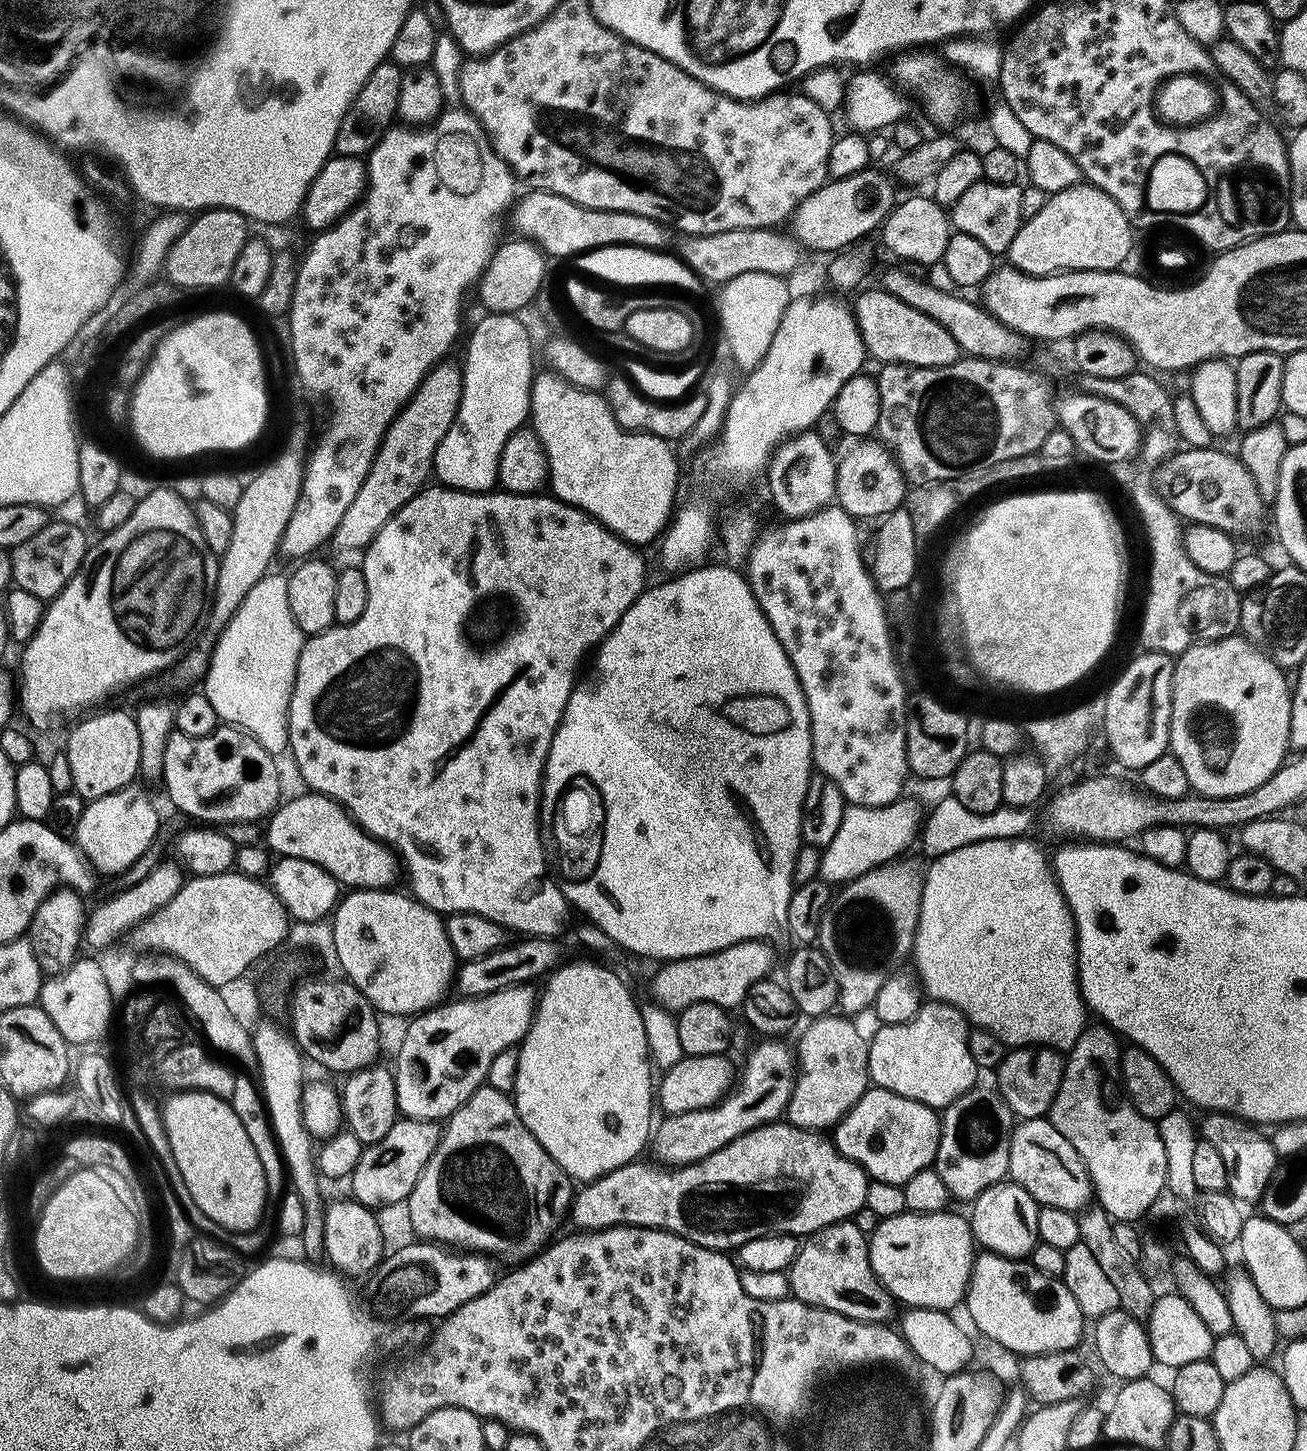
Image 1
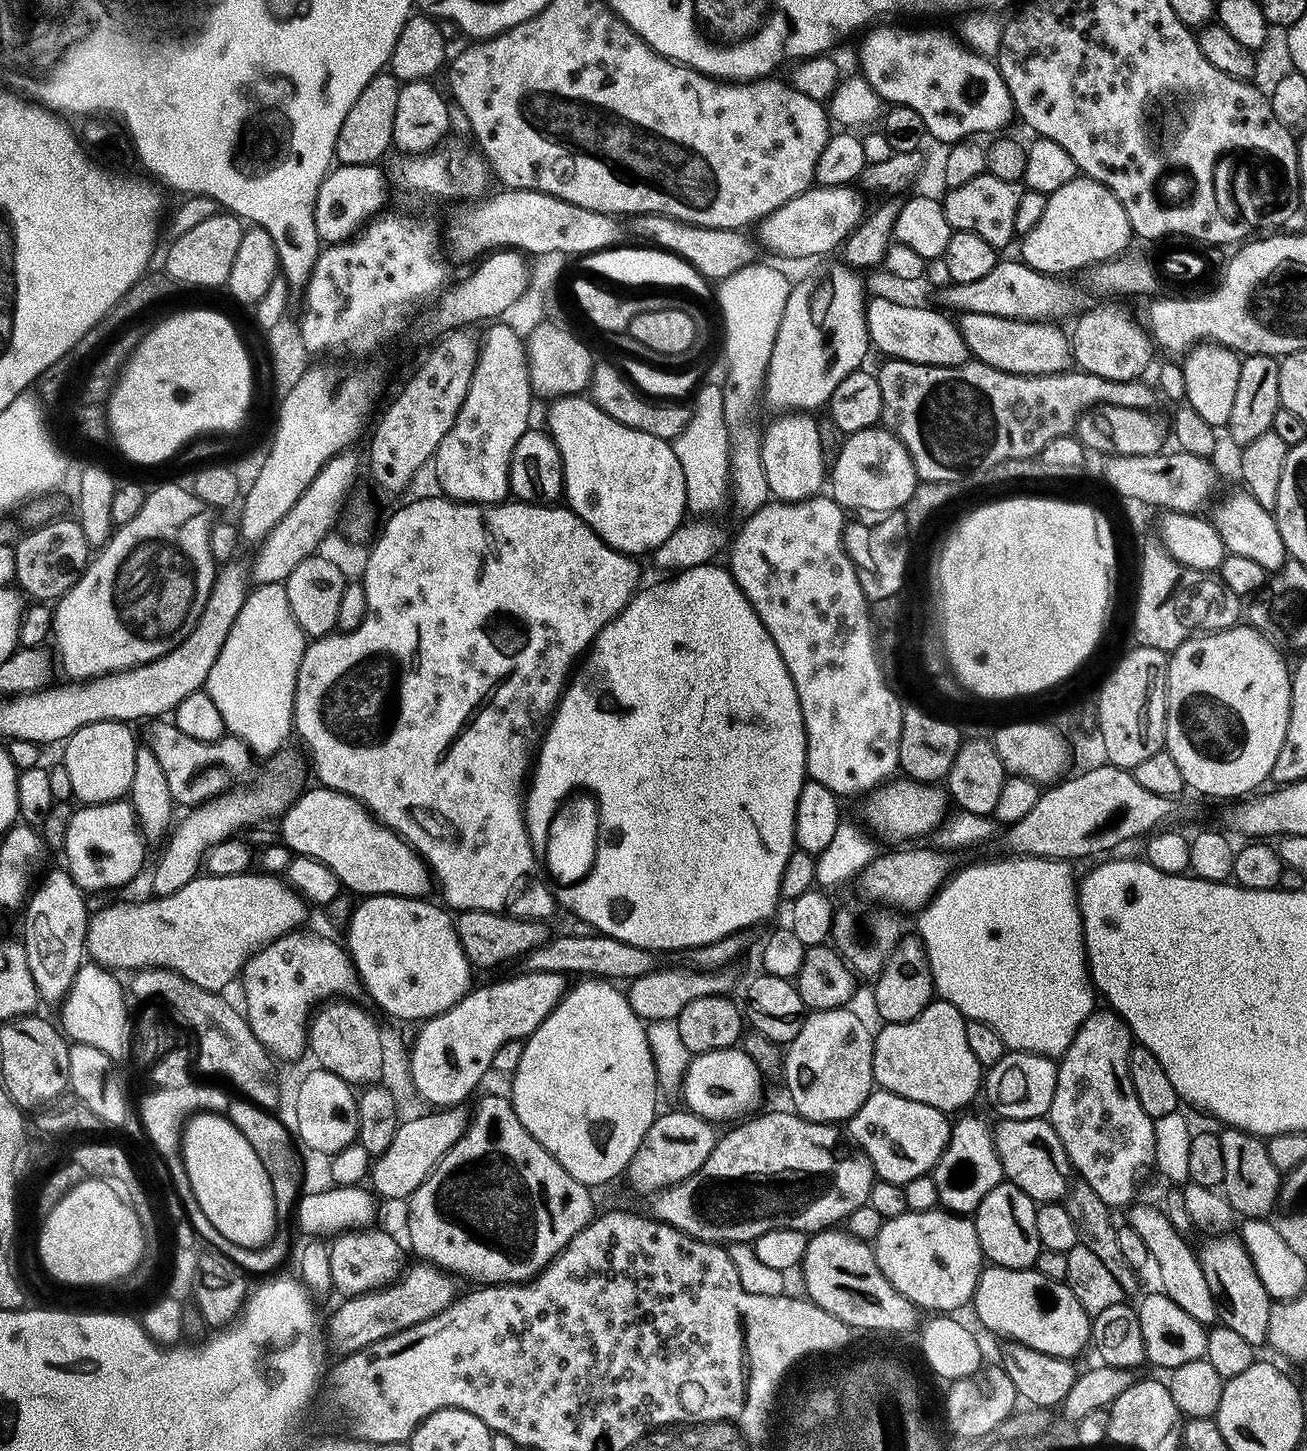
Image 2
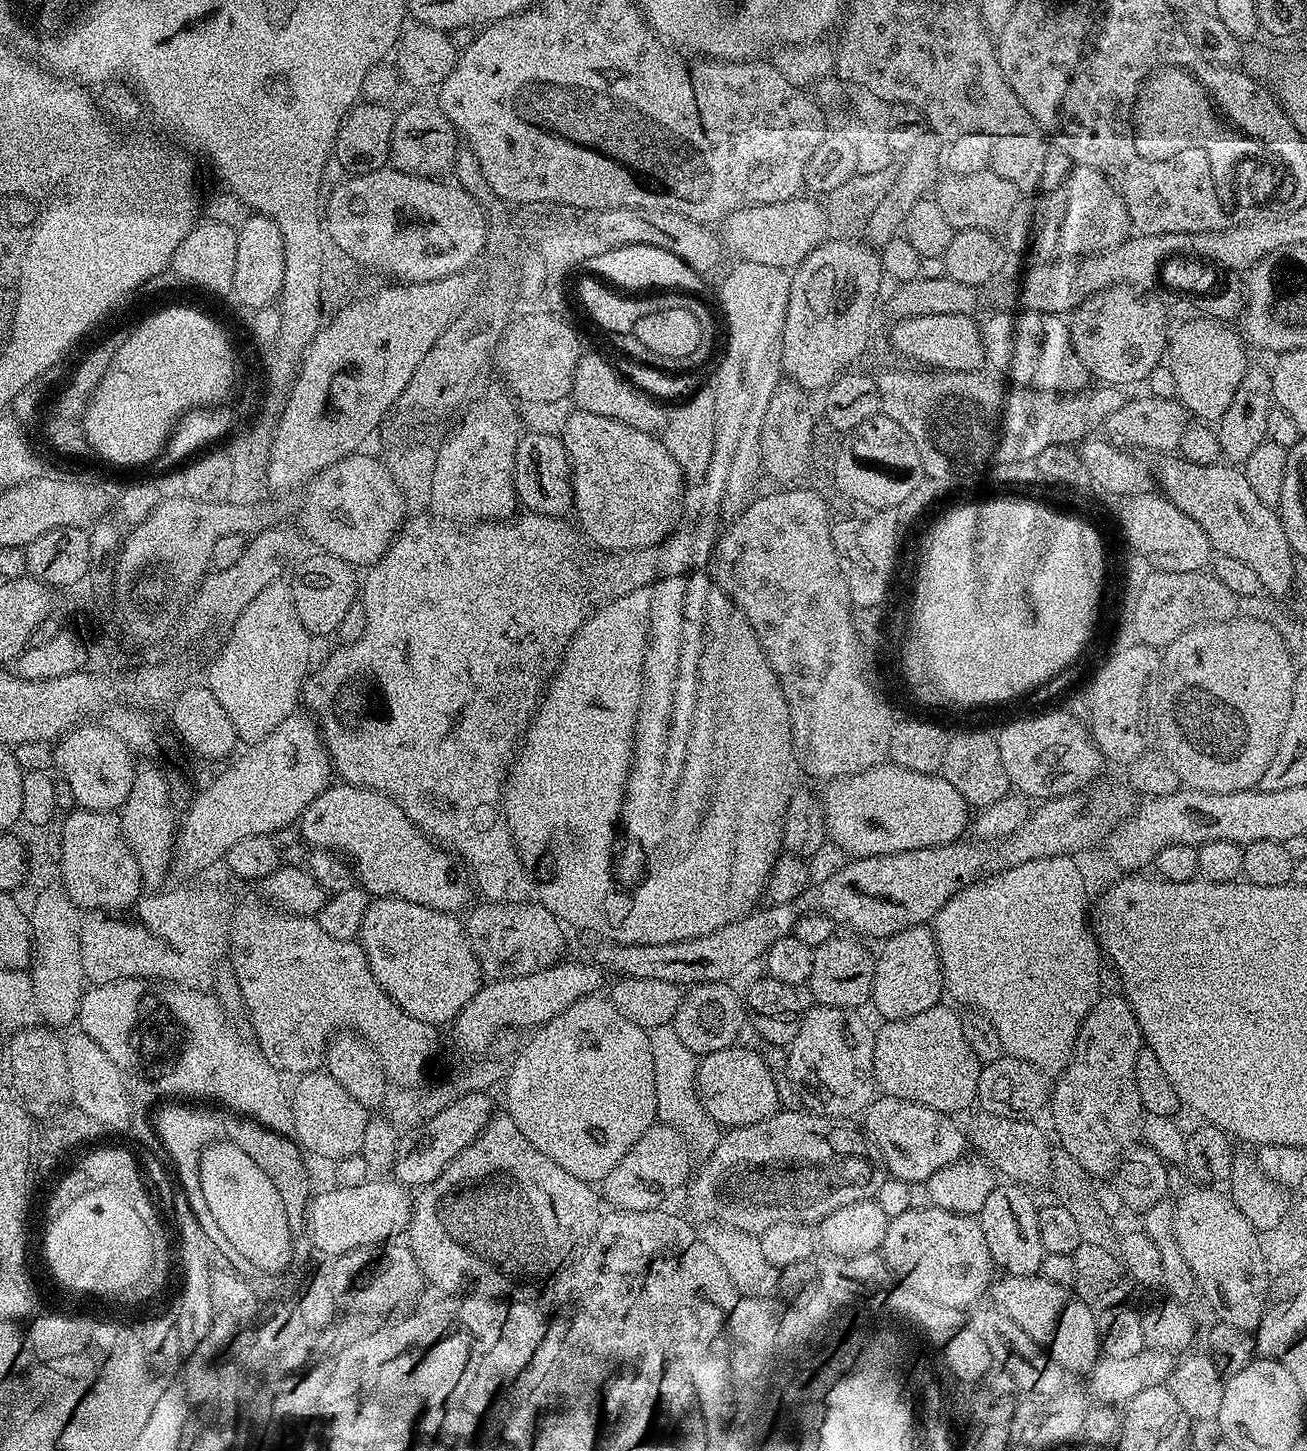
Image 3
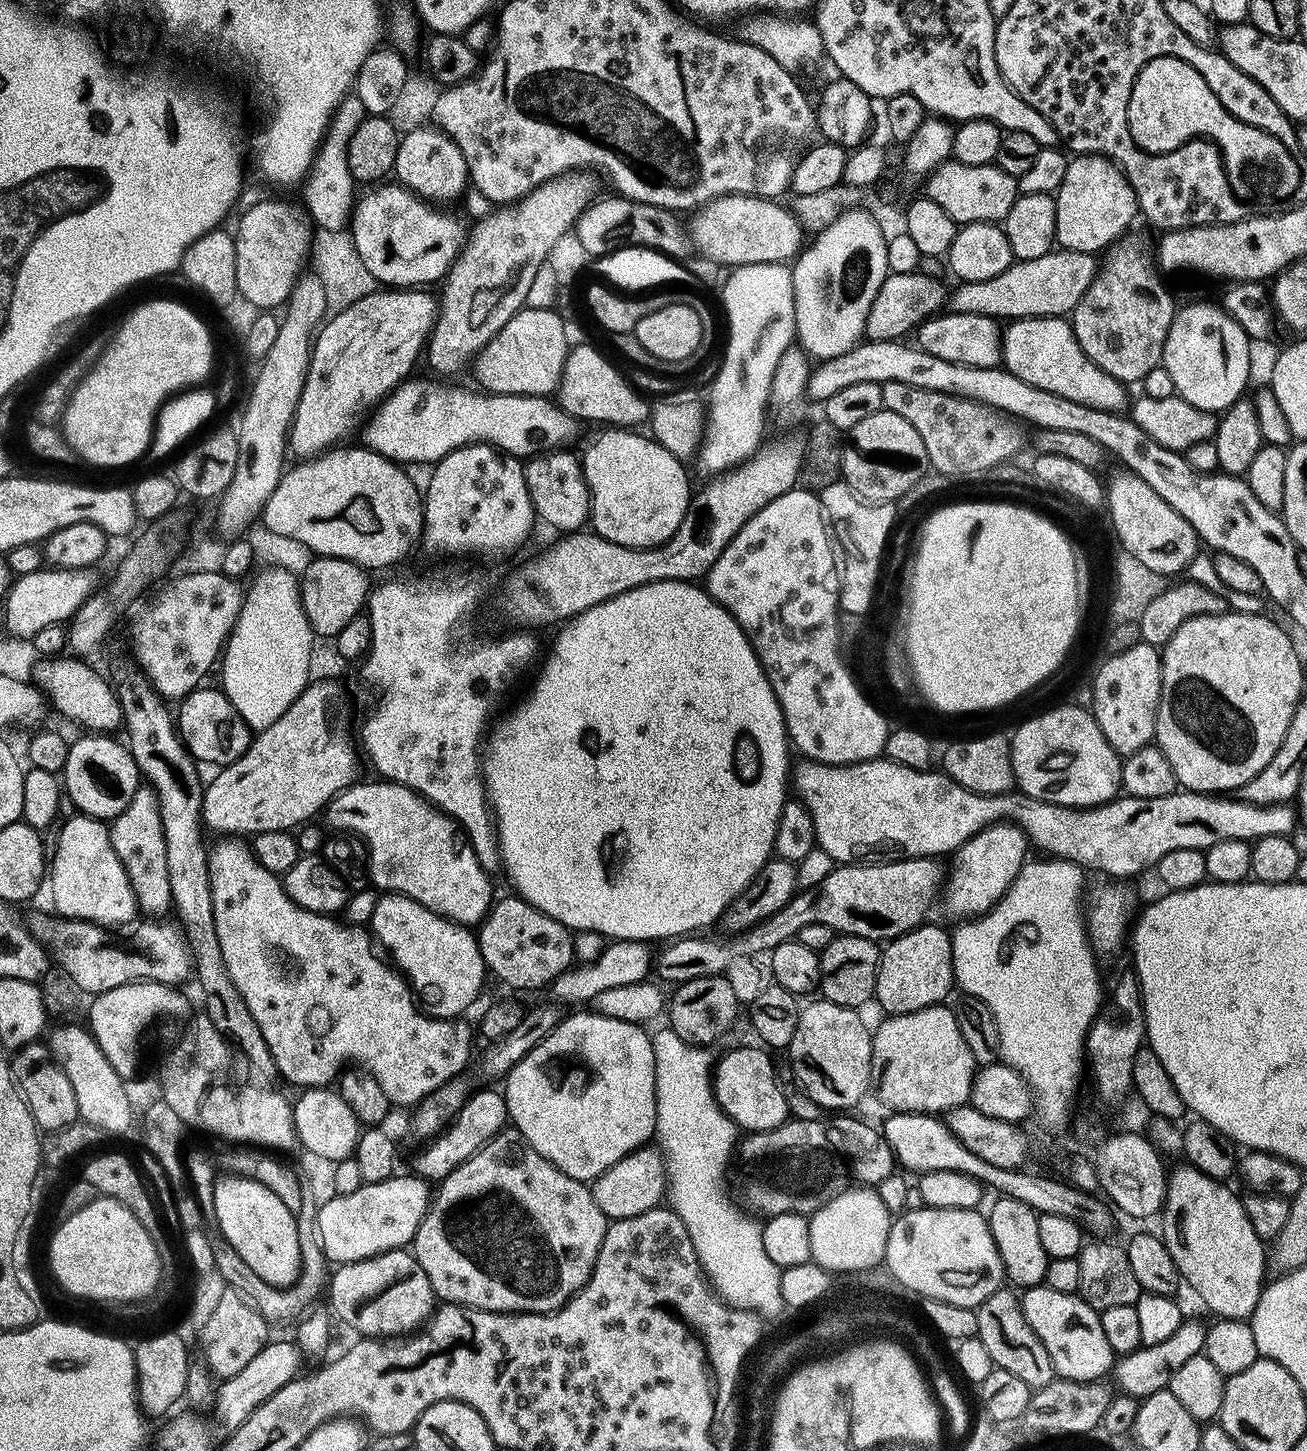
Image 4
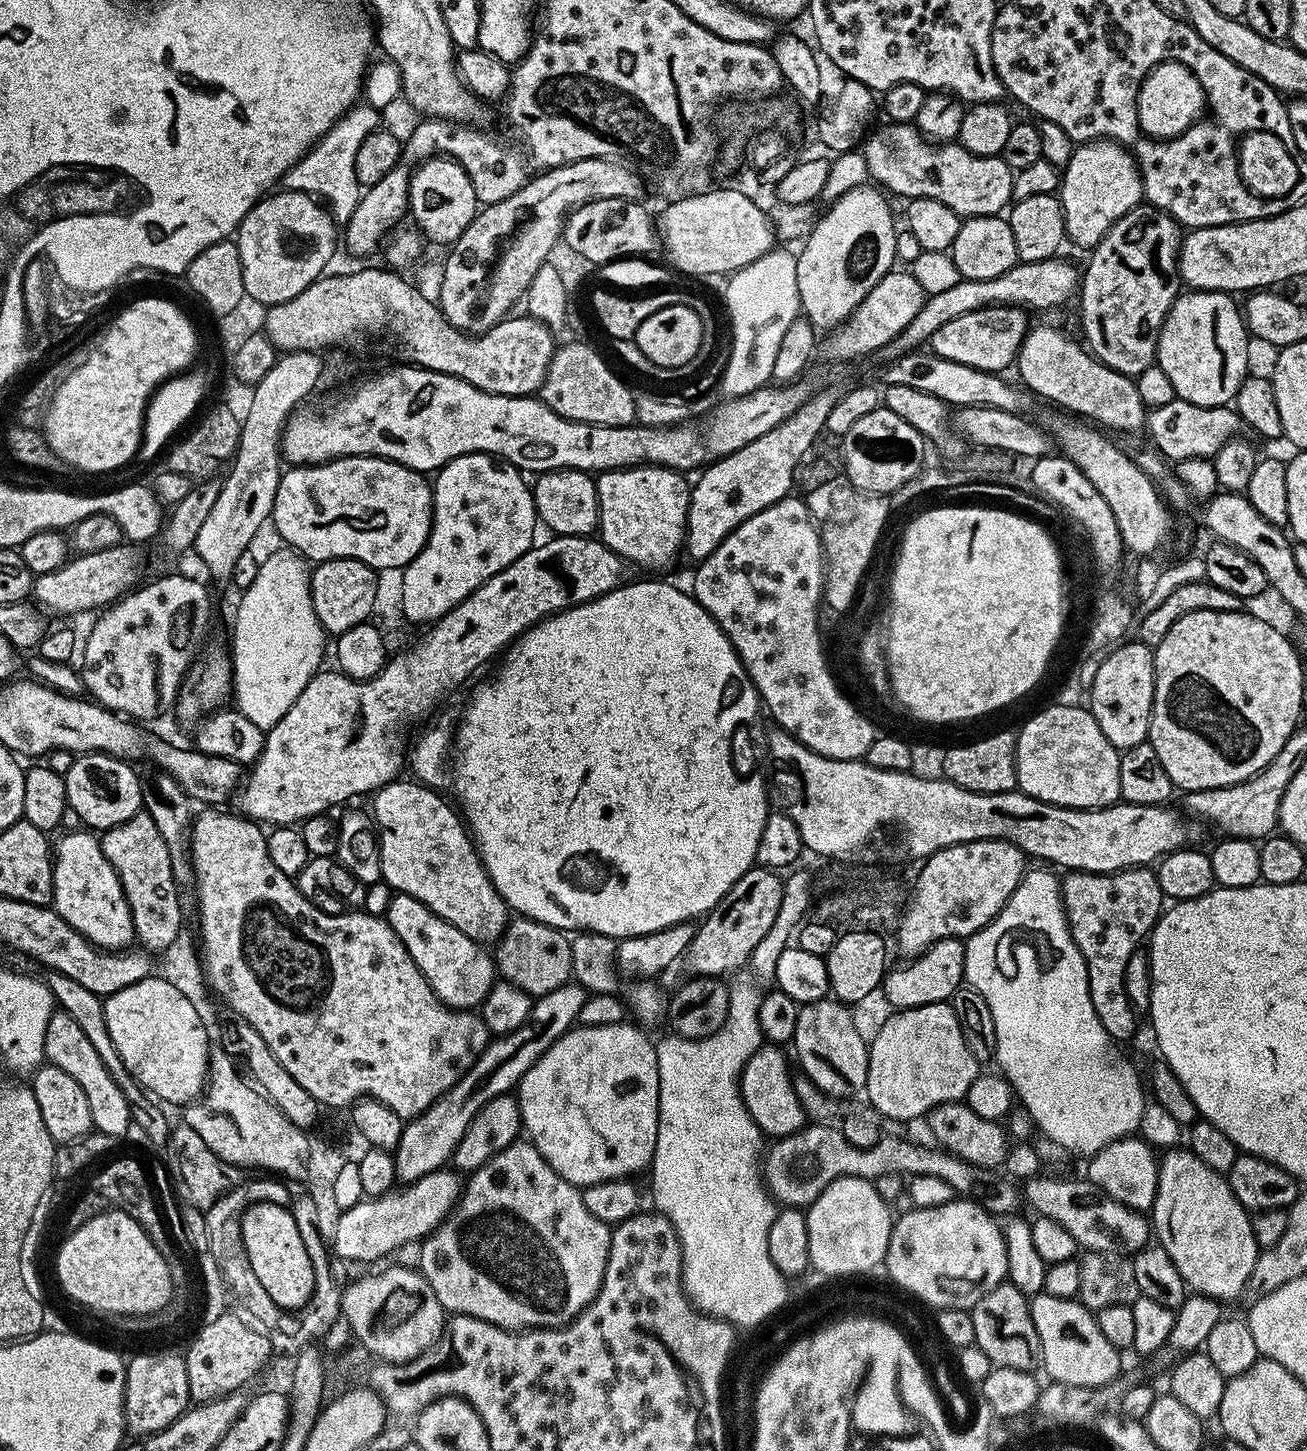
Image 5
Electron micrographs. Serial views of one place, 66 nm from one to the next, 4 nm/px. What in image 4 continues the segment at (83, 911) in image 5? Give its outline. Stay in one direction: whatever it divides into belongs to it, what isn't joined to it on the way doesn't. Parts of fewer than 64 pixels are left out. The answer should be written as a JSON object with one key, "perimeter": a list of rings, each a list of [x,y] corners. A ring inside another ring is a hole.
{"perimeter":[[[72,814],[68,821],[63,821],[60,824],[58,850],[50,858],[50,880],[52,876],[52,900],[56,903],[55,911],[61,917],[94,922],[99,928],[115,930],[138,916],[138,905],[134,890],[130,886],[130,878],[118,854],[114,854],[108,830],[109,825],[105,821],[96,820],[93,816]]]}

